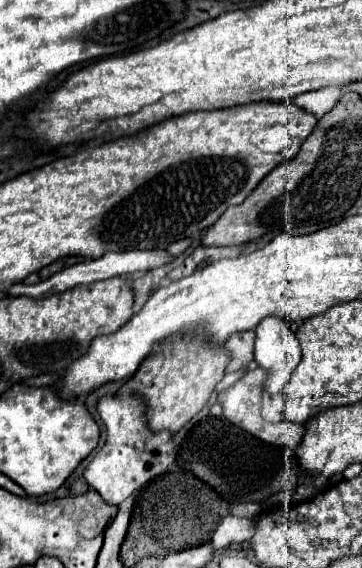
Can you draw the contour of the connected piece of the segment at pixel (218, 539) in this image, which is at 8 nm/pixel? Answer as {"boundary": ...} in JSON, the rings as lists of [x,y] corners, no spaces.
{"boundary":[[[234,515],[224,517],[210,540],[216,550],[223,550],[233,543],[250,540],[252,534],[256,532],[256,522],[258,516],[254,518],[240,518]]]}

